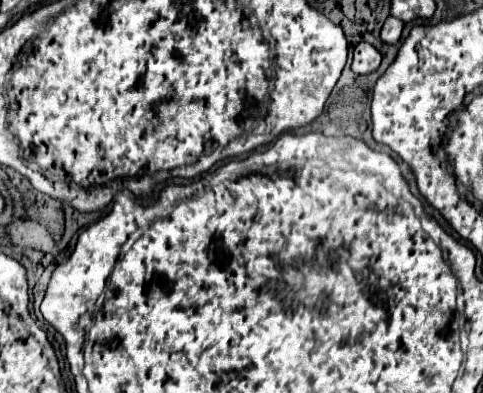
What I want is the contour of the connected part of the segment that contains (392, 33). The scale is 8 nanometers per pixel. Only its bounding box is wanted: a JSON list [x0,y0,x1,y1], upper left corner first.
[380,16,404,44]

